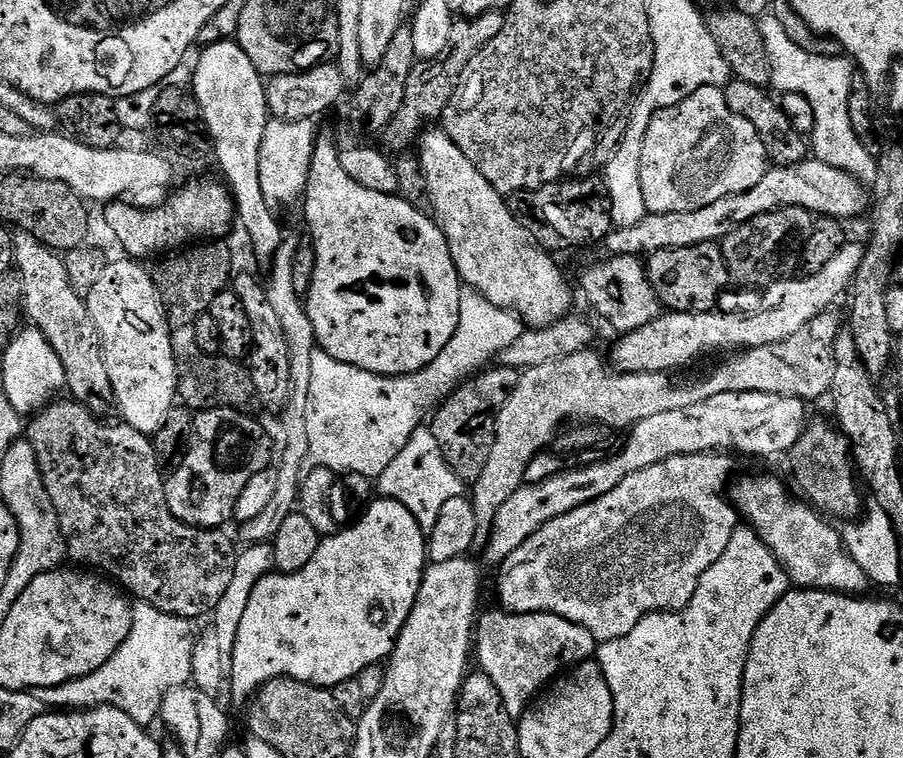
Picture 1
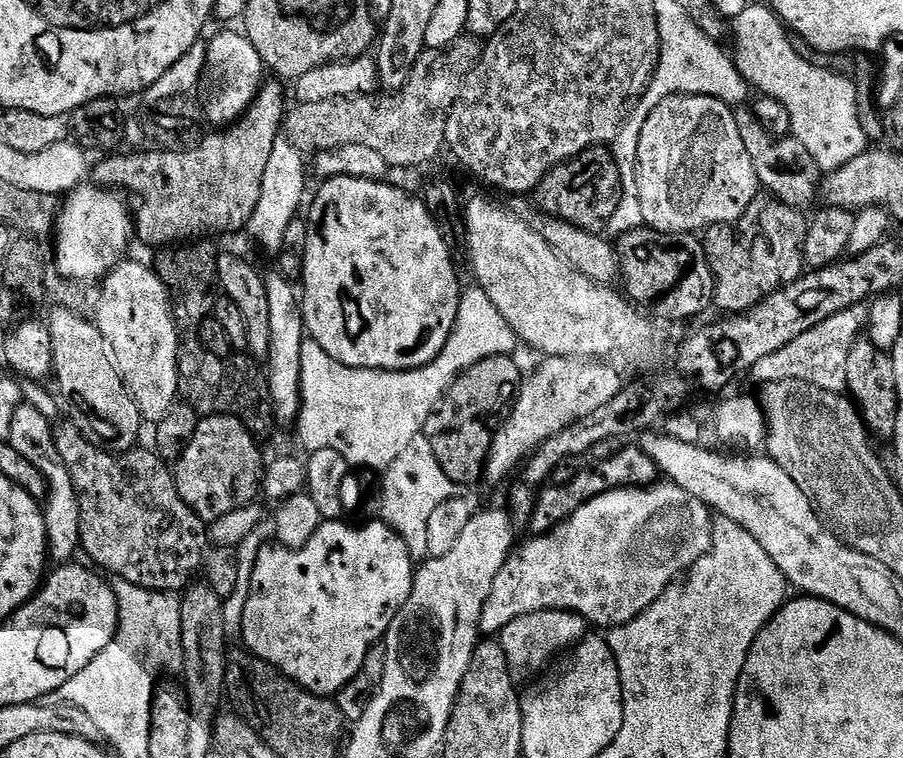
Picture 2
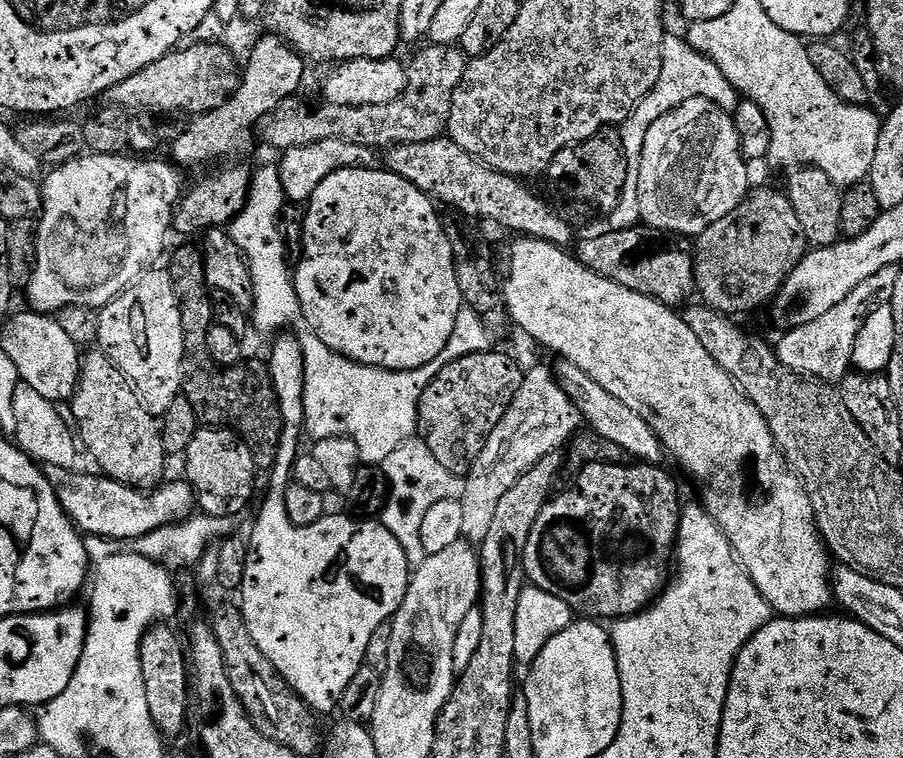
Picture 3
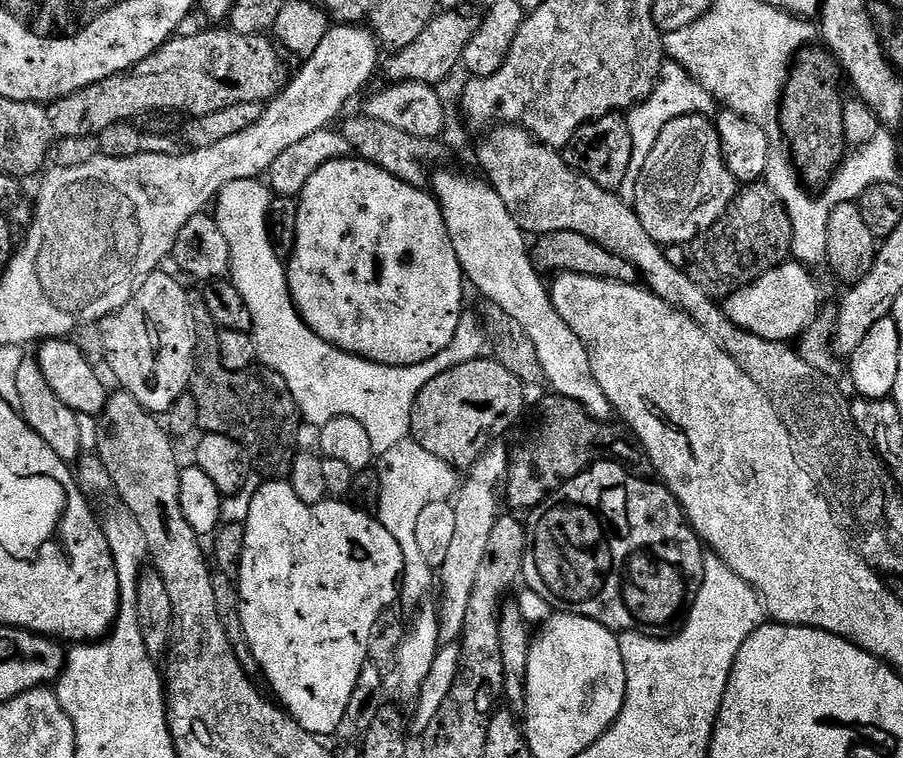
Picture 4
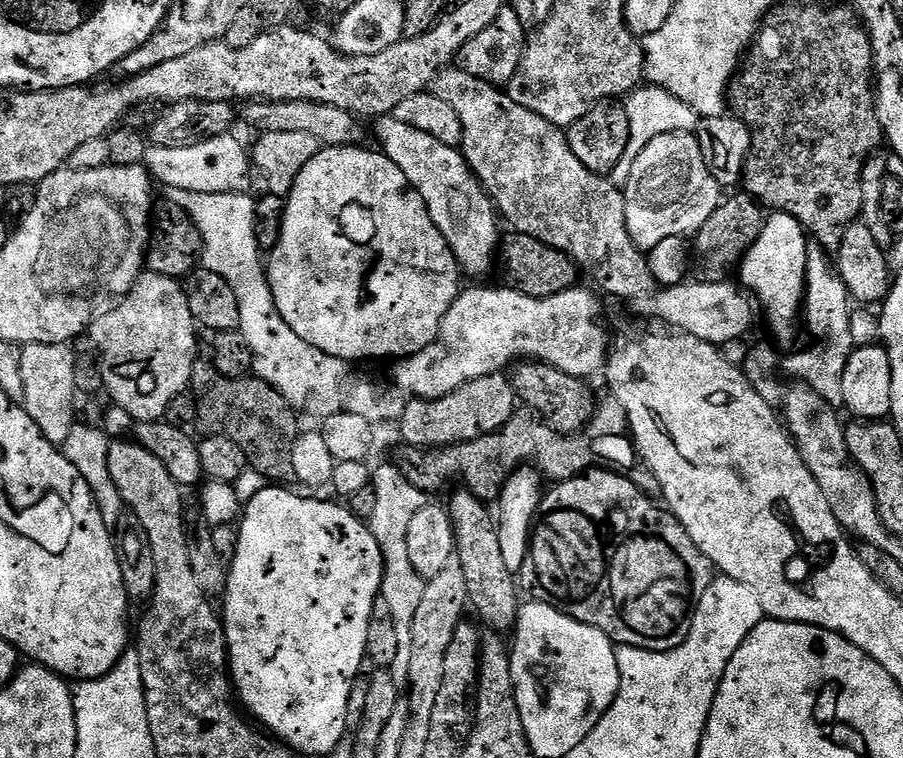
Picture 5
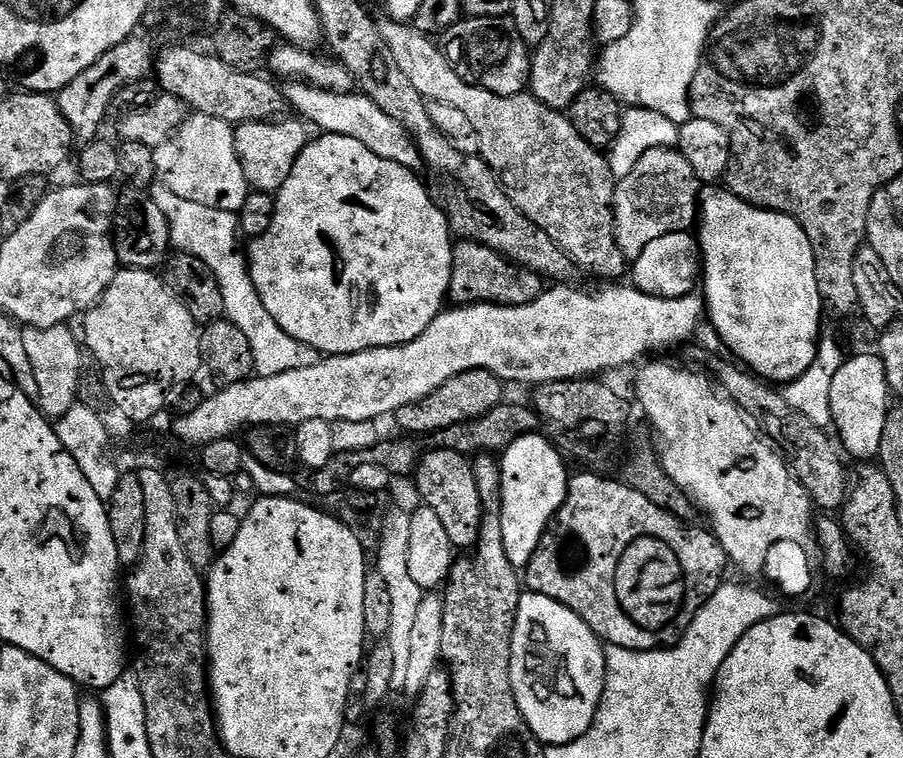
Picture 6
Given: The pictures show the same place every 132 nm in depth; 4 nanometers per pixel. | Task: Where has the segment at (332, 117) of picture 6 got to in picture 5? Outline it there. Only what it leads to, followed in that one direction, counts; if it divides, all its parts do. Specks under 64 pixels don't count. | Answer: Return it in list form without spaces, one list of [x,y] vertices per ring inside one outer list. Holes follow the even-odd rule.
[[[392,114],[379,117],[375,124],[379,147],[388,160],[406,174],[408,183],[428,207],[430,218],[448,243],[459,271],[468,276],[486,275],[492,268],[492,255],[498,252],[498,213],[488,193],[468,167],[463,151],[398,122]]]

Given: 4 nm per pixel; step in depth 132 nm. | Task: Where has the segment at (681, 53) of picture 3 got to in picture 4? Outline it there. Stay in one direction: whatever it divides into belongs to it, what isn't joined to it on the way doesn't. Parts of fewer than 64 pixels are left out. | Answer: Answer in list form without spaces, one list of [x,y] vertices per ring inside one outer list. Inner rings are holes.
[[[665,62],[660,65],[660,76],[656,79],[656,85],[646,99],[637,104],[627,113],[628,129],[630,130],[630,142],[632,153],[630,154],[629,177],[634,178],[642,170],[654,142],[658,142],[658,134],[674,122],[674,118],[683,116],[707,116],[715,117],[718,111],[716,99],[707,92],[697,80],[677,64]]]

